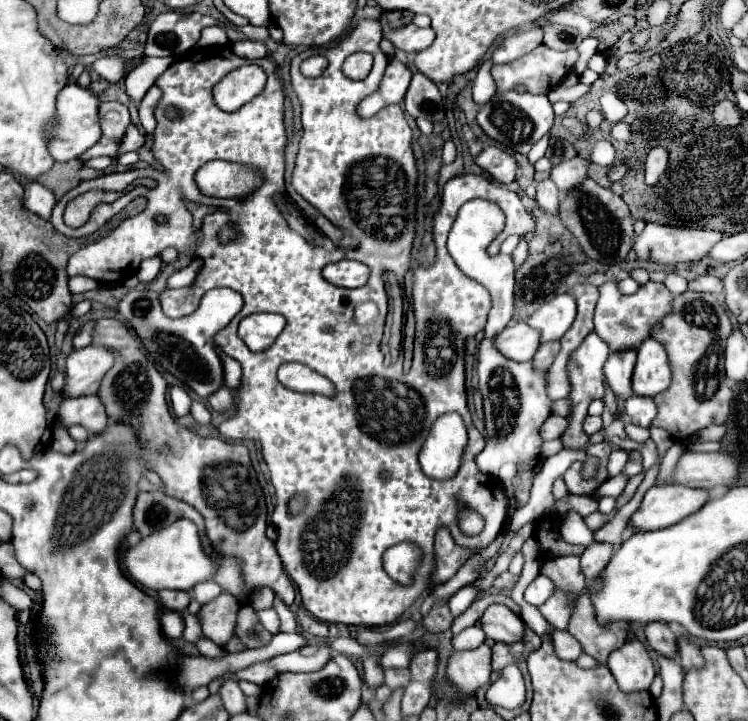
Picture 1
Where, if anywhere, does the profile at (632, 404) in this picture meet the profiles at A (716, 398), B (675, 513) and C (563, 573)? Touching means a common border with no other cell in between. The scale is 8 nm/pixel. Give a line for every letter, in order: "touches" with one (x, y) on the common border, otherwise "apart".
A: touches (656, 410)
B: apart
C: apart

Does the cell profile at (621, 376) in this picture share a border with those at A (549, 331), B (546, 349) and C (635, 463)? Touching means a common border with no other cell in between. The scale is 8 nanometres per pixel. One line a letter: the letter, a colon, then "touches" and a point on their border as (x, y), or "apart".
A: apart
B: apart
C: apart

